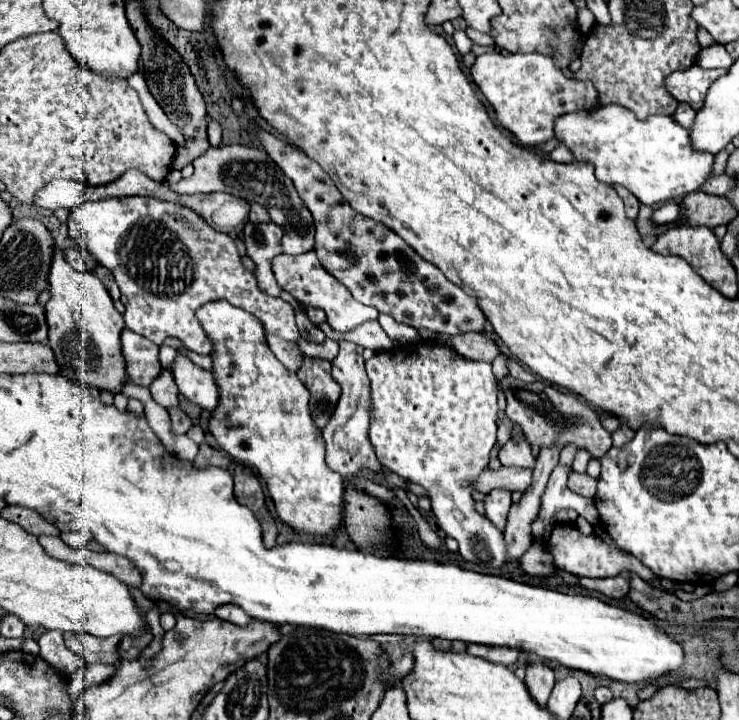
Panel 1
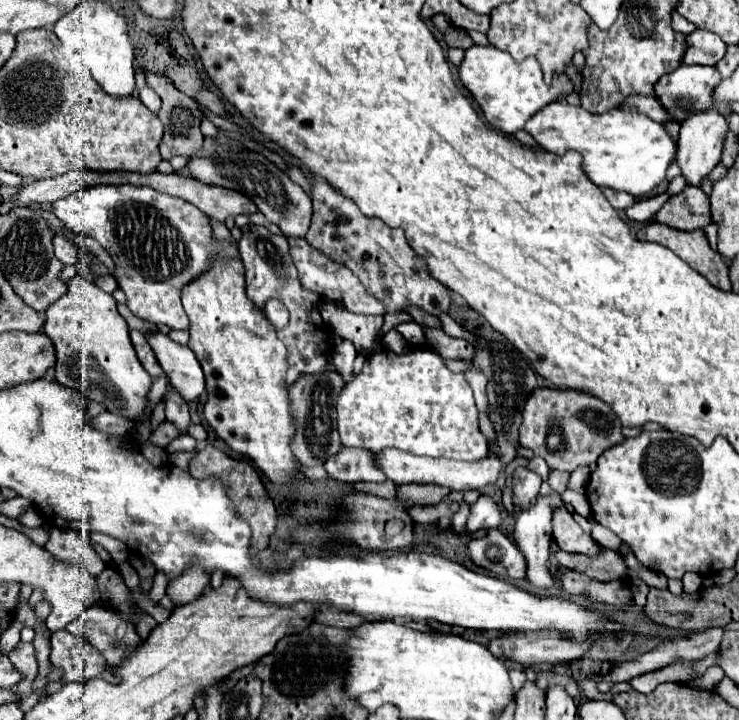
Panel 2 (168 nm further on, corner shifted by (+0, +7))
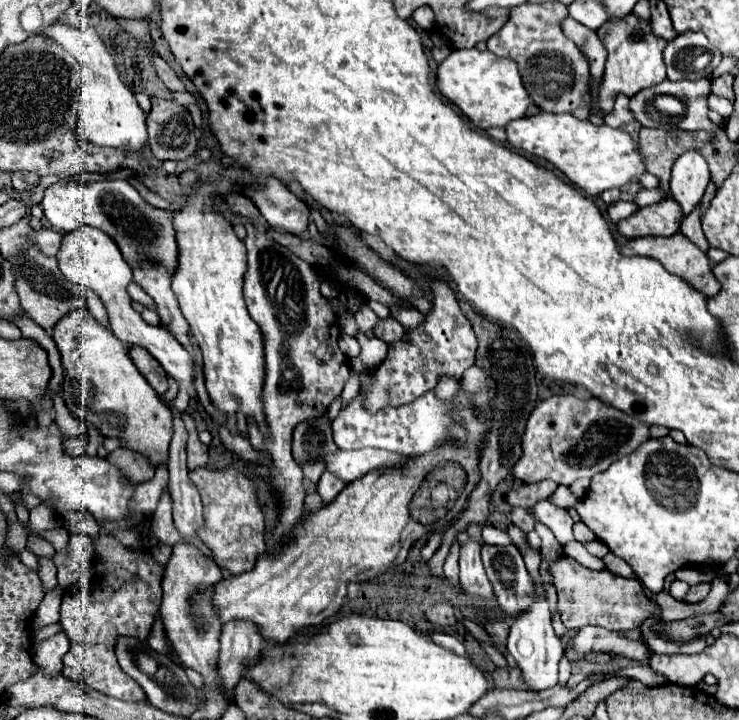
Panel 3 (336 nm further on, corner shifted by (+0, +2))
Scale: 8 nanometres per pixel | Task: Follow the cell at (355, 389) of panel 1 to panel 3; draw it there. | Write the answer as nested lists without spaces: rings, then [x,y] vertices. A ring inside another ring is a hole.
[[[324,472],[320,482],[318,482],[318,494],[322,498],[322,504],[330,504],[340,494],[340,490],[344,486],[346,484],[342,480],[336,480],[336,476],[332,476],[330,472]]]

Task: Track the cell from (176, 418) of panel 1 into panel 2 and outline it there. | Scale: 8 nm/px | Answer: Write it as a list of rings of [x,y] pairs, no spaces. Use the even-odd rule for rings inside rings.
[[[164,421],[158,429],[156,429],[156,433],[150,437],[150,441],[154,443],[154,445],[158,445],[158,447],[166,447],[172,439],[176,439],[180,435],[180,431],[178,431],[178,427],[174,425],[174,423],[168,423],[168,421]]]

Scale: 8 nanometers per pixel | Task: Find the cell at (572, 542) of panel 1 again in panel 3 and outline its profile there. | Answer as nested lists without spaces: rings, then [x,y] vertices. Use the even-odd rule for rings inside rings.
[[[542,500],[540,504],[534,506],[534,516],[536,516],[536,520],[544,522],[544,526],[548,526],[552,530],[552,534],[556,536],[556,540],[560,544],[568,544],[570,540],[574,540],[574,536],[572,536],[574,522],[564,508],[554,506],[548,500]]]

